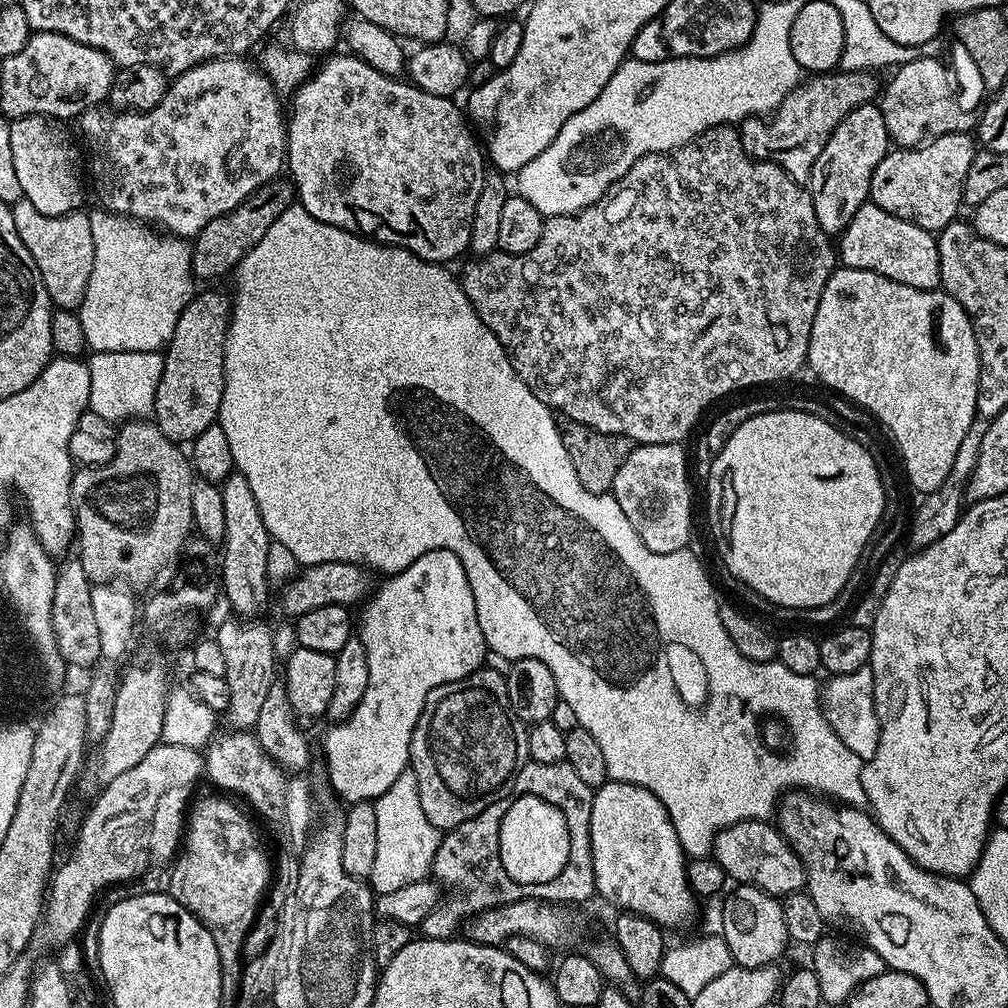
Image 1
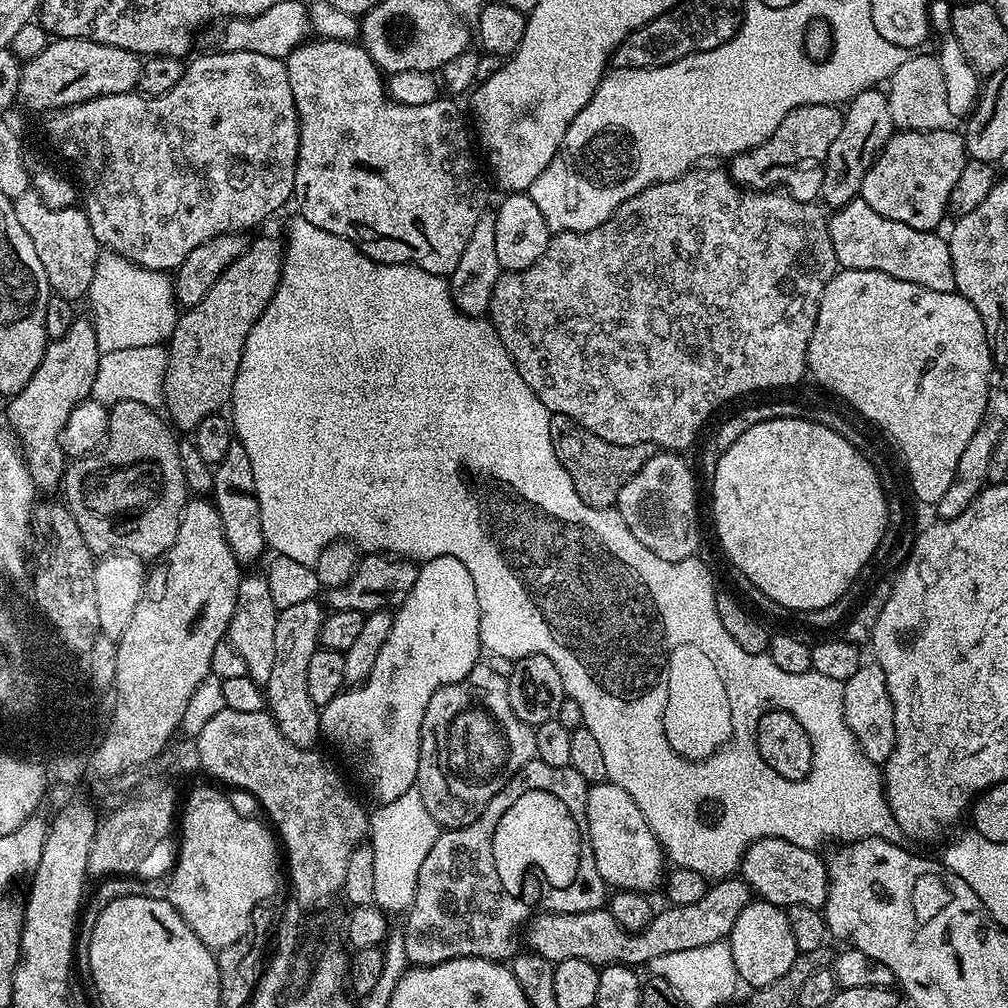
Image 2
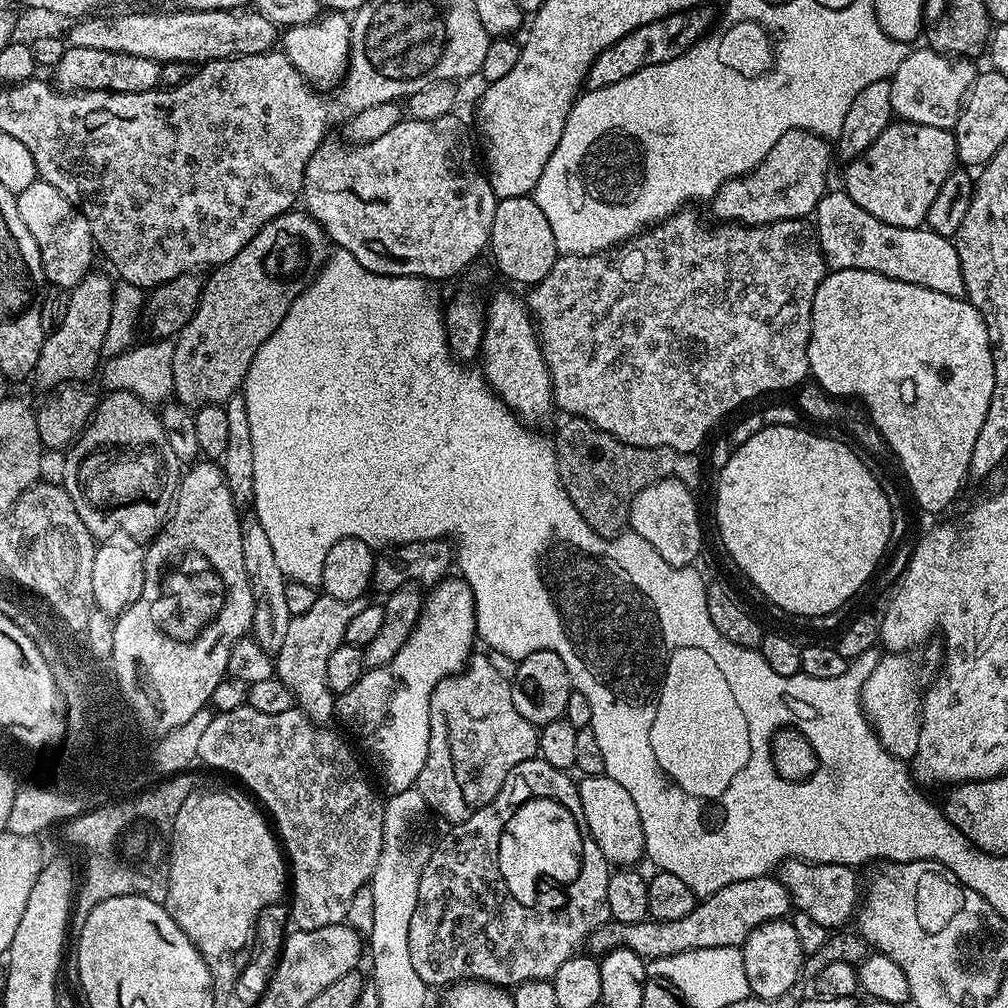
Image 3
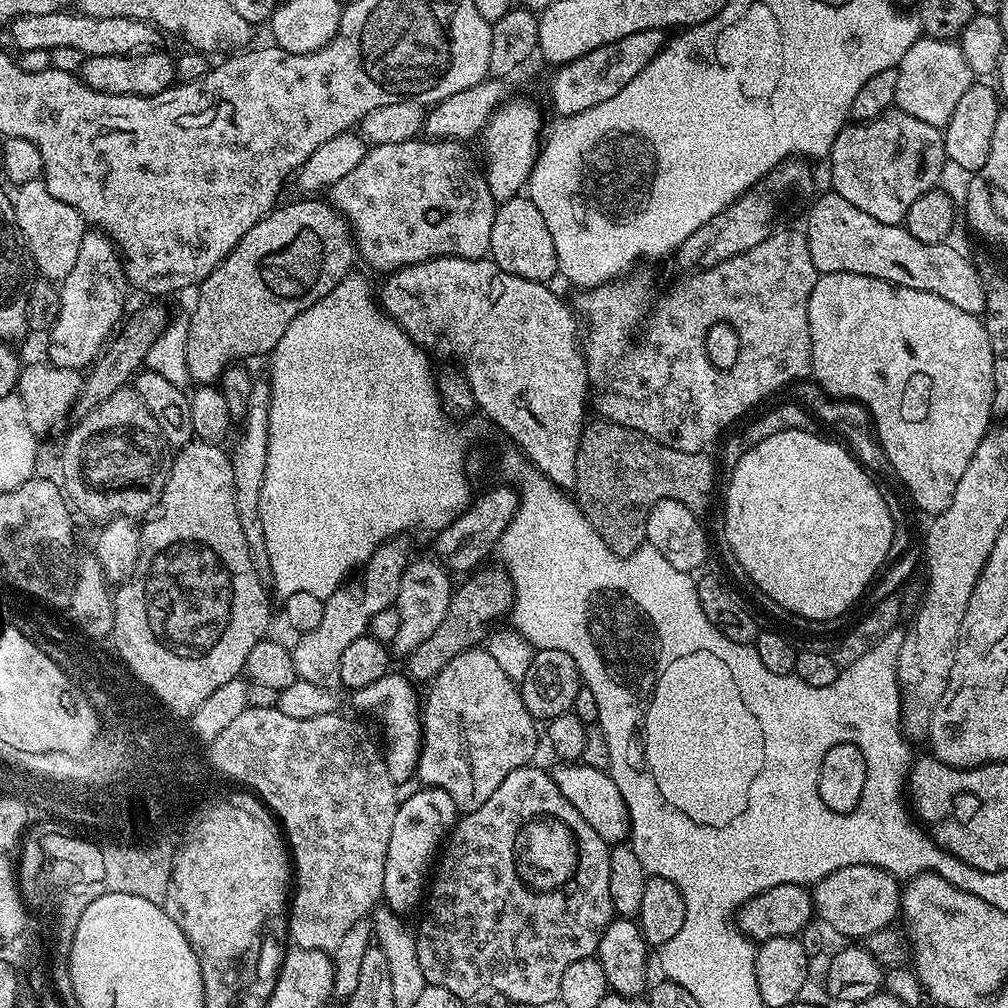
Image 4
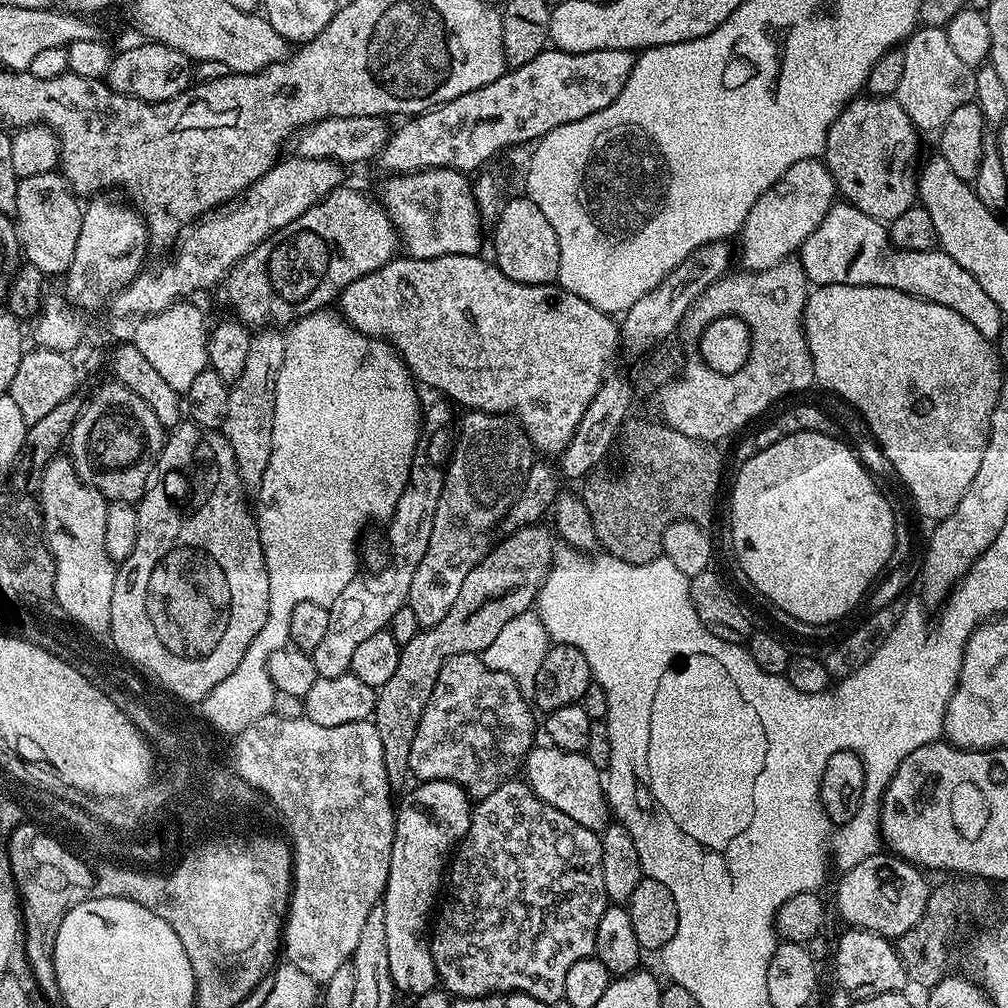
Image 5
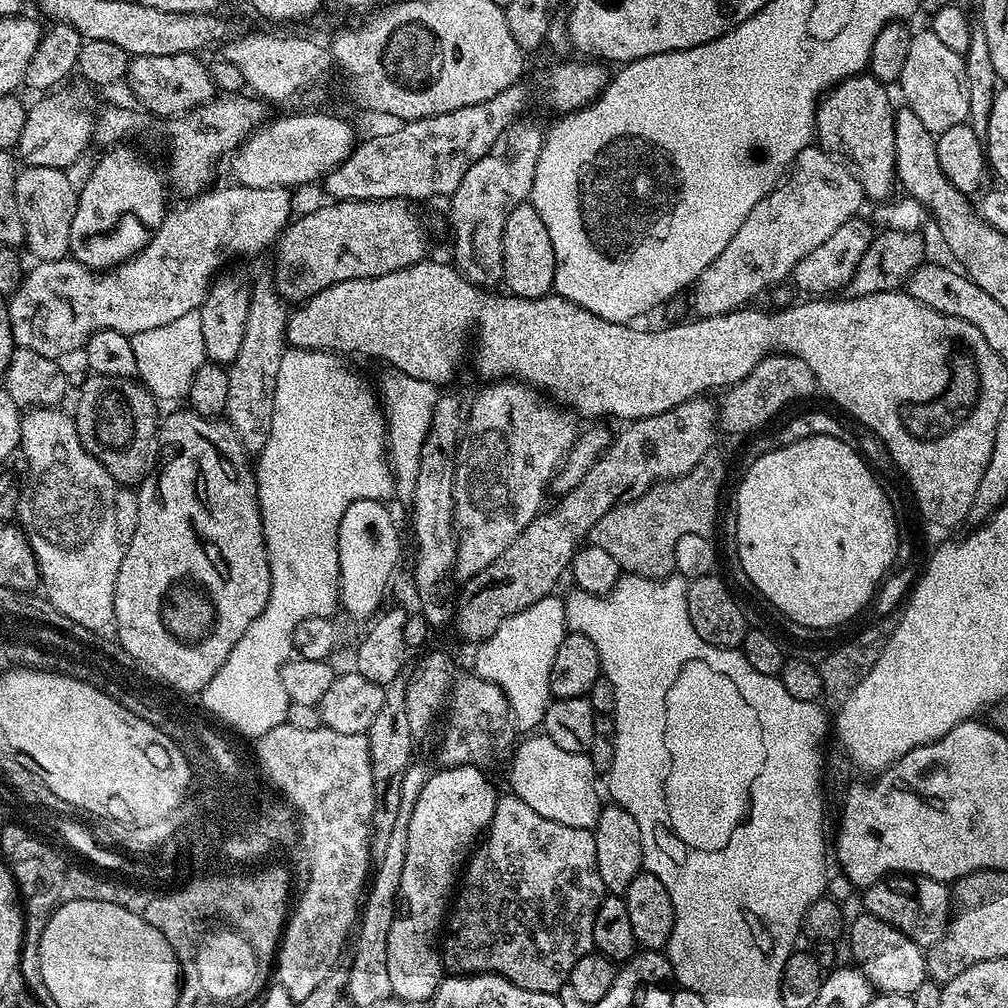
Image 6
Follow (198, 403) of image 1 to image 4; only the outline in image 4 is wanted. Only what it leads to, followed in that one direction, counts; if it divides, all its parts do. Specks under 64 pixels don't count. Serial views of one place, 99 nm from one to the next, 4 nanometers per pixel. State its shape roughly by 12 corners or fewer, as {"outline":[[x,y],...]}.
{"outline":[[281,203],[198,286],[197,385],[272,353],[353,271],[347,220]]}

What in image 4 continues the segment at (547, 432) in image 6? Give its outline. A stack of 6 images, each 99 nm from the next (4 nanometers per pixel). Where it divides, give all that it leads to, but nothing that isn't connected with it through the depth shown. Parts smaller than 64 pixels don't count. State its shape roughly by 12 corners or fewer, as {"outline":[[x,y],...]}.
{"outline":[[435,558],[409,559],[390,648],[407,658],[438,630],[454,591]]}

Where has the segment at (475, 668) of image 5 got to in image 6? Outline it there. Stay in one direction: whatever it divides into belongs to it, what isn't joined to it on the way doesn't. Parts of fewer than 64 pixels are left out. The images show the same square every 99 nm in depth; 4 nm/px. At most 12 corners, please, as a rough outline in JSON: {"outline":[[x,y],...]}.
{"outline":[[430,653],[406,687],[426,731],[452,688],[439,763],[491,770],[518,732],[506,694]]}

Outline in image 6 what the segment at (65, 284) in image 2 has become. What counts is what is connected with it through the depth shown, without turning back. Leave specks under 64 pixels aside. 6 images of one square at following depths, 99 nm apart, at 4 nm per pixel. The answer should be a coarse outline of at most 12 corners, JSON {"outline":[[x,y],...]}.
{"outline":[[24,166],[14,194],[37,261],[69,255],[78,188]]}

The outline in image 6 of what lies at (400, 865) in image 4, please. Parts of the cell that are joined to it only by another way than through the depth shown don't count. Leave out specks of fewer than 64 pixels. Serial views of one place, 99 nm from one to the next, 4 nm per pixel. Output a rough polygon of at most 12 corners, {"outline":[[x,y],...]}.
{"outline":[[485,769],[429,775],[386,942],[392,996],[431,1001],[438,941],[498,799]]}

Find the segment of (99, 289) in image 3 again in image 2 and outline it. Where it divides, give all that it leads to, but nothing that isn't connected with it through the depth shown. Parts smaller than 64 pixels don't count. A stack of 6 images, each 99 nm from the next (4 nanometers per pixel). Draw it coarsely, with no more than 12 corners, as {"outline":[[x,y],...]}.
{"outline":[[91,319],[49,343],[7,401],[37,489],[59,489],[60,435],[91,397],[101,355]]}

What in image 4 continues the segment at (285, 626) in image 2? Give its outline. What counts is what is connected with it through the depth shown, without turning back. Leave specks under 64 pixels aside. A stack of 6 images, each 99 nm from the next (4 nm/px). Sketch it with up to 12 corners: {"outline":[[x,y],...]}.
{"outline":[[386,541],[291,645],[299,679],[335,689],[346,646],[395,605],[412,554]]}

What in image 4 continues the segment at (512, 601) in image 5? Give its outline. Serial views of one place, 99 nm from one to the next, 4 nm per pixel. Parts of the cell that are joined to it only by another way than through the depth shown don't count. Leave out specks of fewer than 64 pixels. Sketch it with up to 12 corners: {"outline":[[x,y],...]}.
{"outline":[[481,567],[457,587],[438,630],[406,658],[431,682],[512,610],[512,579]]}

